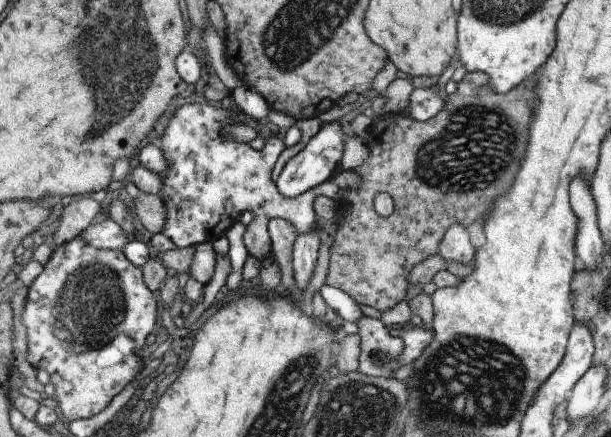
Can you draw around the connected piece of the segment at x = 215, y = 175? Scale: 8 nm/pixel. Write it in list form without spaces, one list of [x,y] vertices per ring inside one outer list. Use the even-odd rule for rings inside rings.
[[[190,103],[178,107],[166,125],[162,136],[154,142],[168,161],[166,176],[158,175],[162,190],[158,195],[163,202],[166,217],[160,233],[172,239],[178,247],[212,242],[238,221],[240,214],[250,211],[253,218],[245,226],[242,242],[246,251],[262,261],[272,255],[267,223],[272,217],[286,219],[294,225],[297,235],[316,228],[316,215],[312,203],[318,195],[338,200],[361,184],[361,177],[350,170],[338,169],[335,176],[293,198],[278,193],[270,180],[270,171],[278,155],[285,148],[282,137],[266,139],[258,151],[248,144],[220,139],[218,130],[227,123],[239,123],[225,109],[216,109],[213,103]]]

